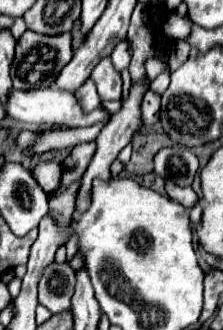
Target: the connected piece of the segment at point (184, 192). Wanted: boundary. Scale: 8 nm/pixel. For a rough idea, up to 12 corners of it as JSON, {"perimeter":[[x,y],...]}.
{"perimeter":[[166,181],[166,195],[180,205],[196,205],[192,187]]}

